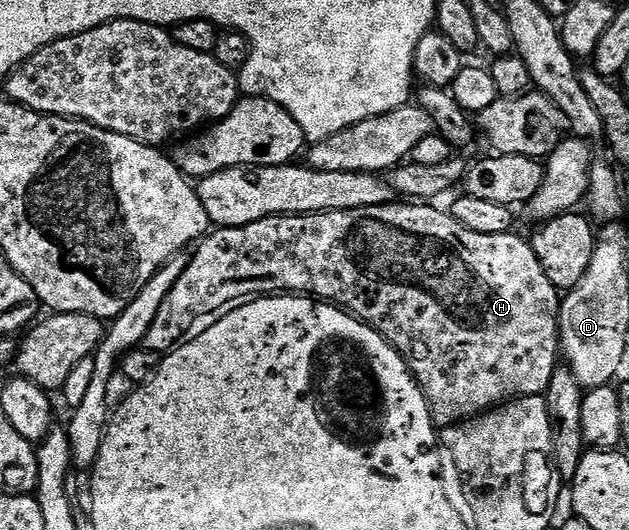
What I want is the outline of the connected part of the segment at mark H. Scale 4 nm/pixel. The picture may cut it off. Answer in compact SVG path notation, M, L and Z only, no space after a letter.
M391 203L359 209L333 209L330 213L265 217L256 223L248 223L231 229L215 228L197 242L193 250L194 257L192 253L187 260L184 275L176 279L176 287L168 291L168 299L164 299L160 311L156 311L156 319L152 327L148 327L145 348L151 353L165 355L171 349L177 349L179 345L204 335L204 331L208 331L208 327L214 325L214 316L219 311L259 295L305 295L333 303L338 308L353 313L358 320L371 325L385 341L389 341L390 346L406 360L406 366L418 380L426 402L430 404L430 413L434 417L435 426L453 427L459 421L469 421L470 418L477 417L507 401L513 401L516 397L536 397L545 394L555 369L560 365L558 339L560 290L551 283L548 275L544 275L544 267L540 267L540 259L536 255L533 244L527 238L525 241L524 238L517 237L517 232L514 231L500 235L480 235L480 231L468 231L468 227L461 225L456 218L450 216L449 212L442 210L441 213L440 210L433 209L434 207L430 203Z

